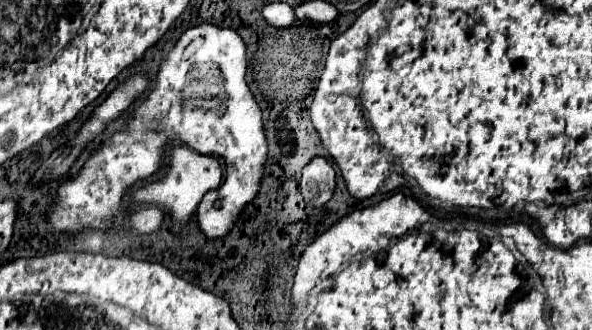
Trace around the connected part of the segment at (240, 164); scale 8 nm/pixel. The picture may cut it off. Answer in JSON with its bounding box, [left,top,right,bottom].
[49,25,267,239]

